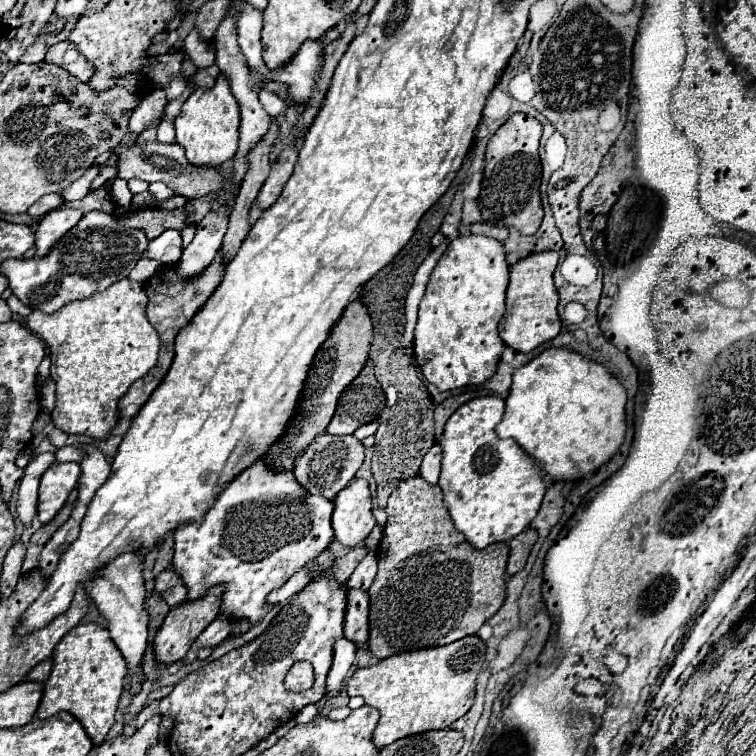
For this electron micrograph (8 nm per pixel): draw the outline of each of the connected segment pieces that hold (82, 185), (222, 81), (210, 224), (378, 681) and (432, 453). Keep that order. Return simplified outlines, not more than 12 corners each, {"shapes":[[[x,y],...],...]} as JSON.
{"shapes":[[[98,164],[88,168],[76,182],[62,190],[64,200],[80,200],[90,192],[100,172]],[[226,76],[196,88],[174,120],[192,164],[238,150],[238,100]],[[206,214],[182,252],[178,278],[190,280],[216,258],[228,214]],[[486,642],[360,668],[348,696],[380,712],[378,748],[450,728],[474,702]],[[434,444],[422,458],[420,476],[438,484],[442,450]]]}

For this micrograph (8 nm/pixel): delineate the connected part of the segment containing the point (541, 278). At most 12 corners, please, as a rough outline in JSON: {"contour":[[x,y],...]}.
{"contour":[[558,252],[510,266],[500,336],[532,352],[560,334]]}

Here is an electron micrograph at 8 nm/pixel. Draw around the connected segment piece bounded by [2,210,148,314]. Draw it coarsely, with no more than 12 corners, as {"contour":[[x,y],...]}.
{"contour":[[88,212],[46,258],[6,260],[10,290],[56,312],[128,276],[142,230]]}

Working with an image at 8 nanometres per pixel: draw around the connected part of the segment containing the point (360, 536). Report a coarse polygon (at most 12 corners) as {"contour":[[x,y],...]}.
{"contour":[[354,478],[334,498],[334,538],[358,546],[374,528],[372,496]]}

